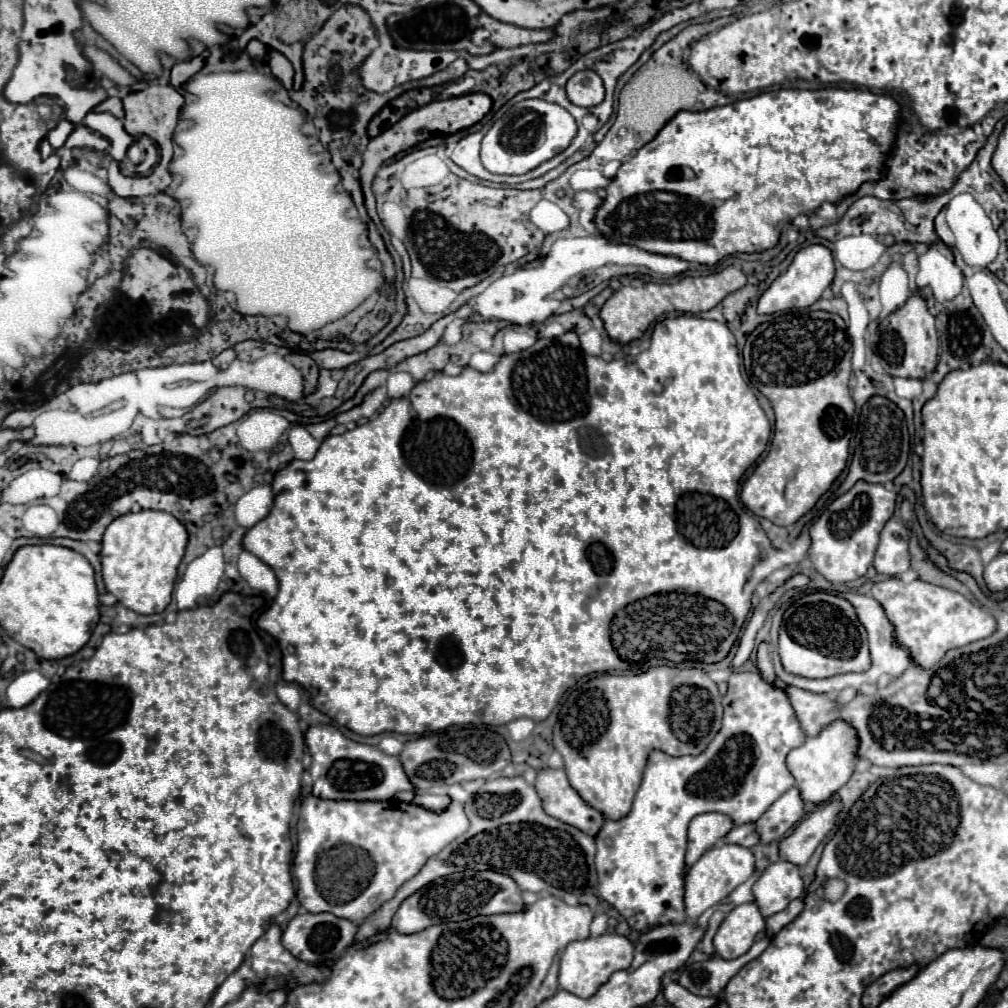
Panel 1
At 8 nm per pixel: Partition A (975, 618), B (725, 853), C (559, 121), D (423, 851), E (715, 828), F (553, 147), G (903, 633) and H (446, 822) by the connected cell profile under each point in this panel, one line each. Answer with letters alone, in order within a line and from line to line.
A G
B
C F
D H
E

